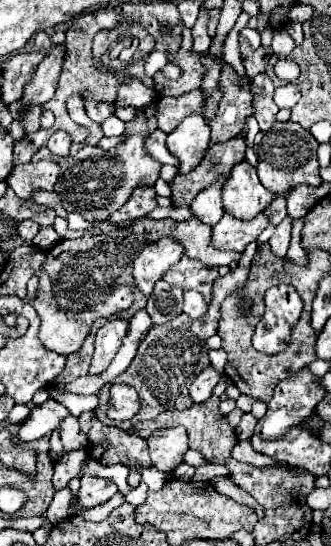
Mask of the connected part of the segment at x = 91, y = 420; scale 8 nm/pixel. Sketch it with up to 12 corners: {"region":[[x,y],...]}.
{"region":[[93,412],[79,416],[81,430],[103,466],[151,466],[147,442]]}

